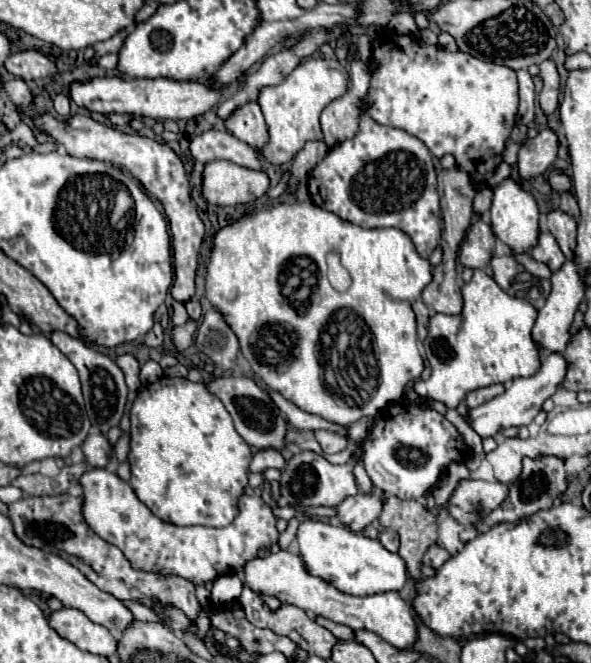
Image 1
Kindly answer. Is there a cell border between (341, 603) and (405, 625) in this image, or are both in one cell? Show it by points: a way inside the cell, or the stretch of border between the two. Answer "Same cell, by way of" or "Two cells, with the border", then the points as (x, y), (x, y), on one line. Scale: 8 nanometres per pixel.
Same cell, by way of (375, 611)

